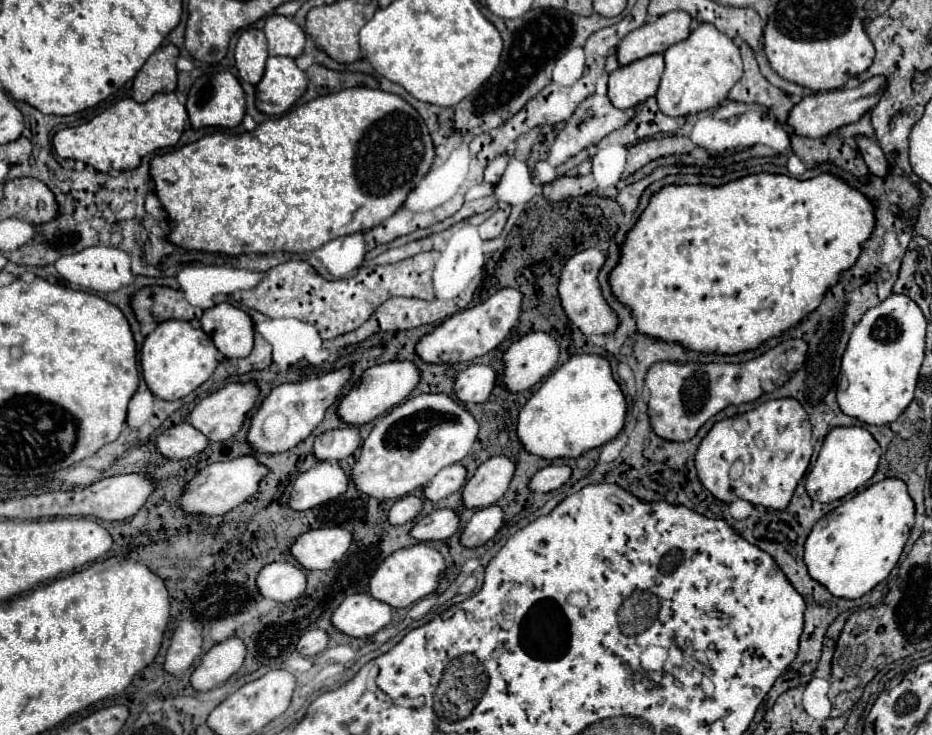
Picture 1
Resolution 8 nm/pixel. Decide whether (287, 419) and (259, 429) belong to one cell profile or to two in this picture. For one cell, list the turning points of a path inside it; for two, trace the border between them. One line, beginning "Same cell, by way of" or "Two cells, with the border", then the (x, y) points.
Same cell, by way of (273, 436), (261, 442)

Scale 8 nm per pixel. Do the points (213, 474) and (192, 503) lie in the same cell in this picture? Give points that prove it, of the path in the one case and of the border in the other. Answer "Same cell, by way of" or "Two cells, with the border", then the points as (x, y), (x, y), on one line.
Same cell, by way of (195, 502)

